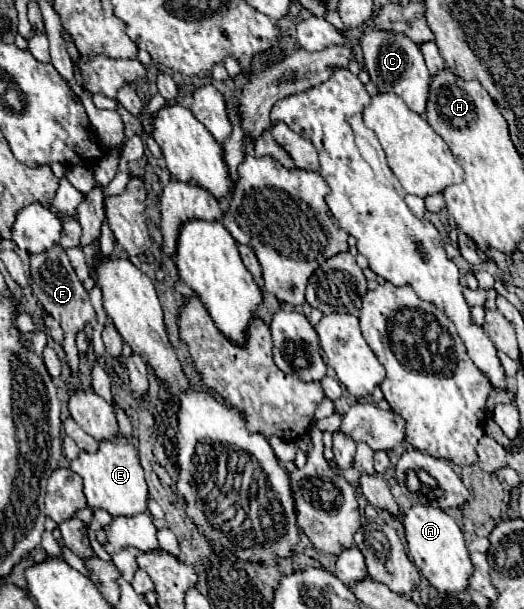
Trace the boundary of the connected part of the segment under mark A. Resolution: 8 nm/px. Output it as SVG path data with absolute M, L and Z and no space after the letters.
M413 505L403 515L407 545L409 545L409 557L417 565L417 569L423 573L423 577L439 591L439 593L461 593L469 587L471 571L475 571L469 549L465 547L463 533L459 525L439 507L431 505Z

